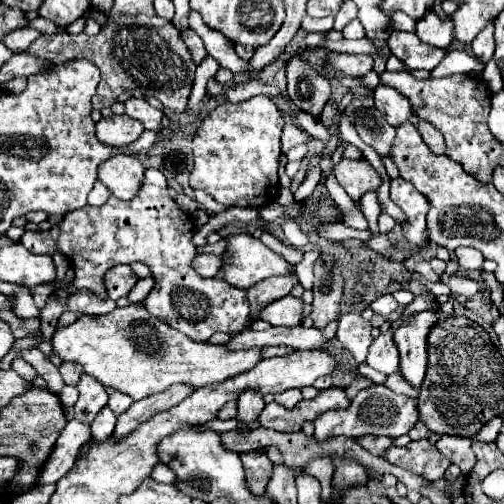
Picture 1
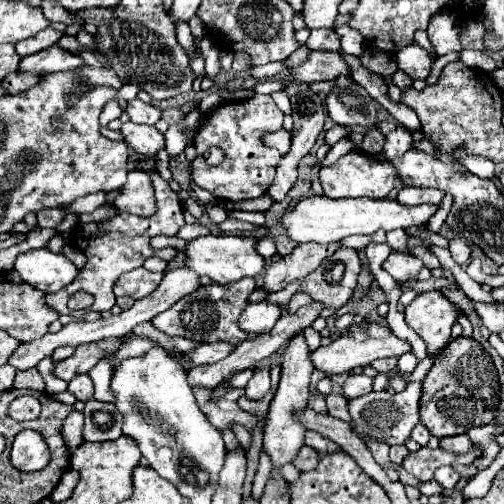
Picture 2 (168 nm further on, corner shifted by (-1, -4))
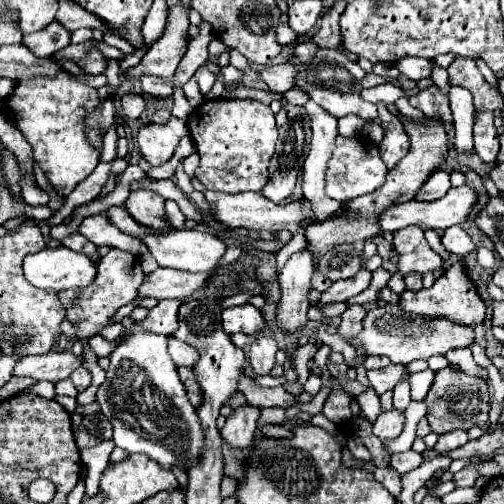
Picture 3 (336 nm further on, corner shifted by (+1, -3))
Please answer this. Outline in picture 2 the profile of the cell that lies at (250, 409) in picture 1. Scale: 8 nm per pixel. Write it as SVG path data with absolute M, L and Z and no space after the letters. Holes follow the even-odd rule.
M258 368L244 390L246 390L246 398L260 400L270 390L270 370L268 368Z

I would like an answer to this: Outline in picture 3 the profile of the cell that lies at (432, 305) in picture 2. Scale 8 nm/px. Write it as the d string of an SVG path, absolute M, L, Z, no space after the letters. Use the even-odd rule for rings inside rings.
M456 261L452 267L446 269L446 273L436 279L436 283L430 289L422 291L404 291L400 295L400 307L408 313L420 313L420 315L448 315L448 319L456 319L458 323L468 323L468 327L476 327L486 317L486 305L482 297L476 291L474 281L468 275L468 269L462 261Z

